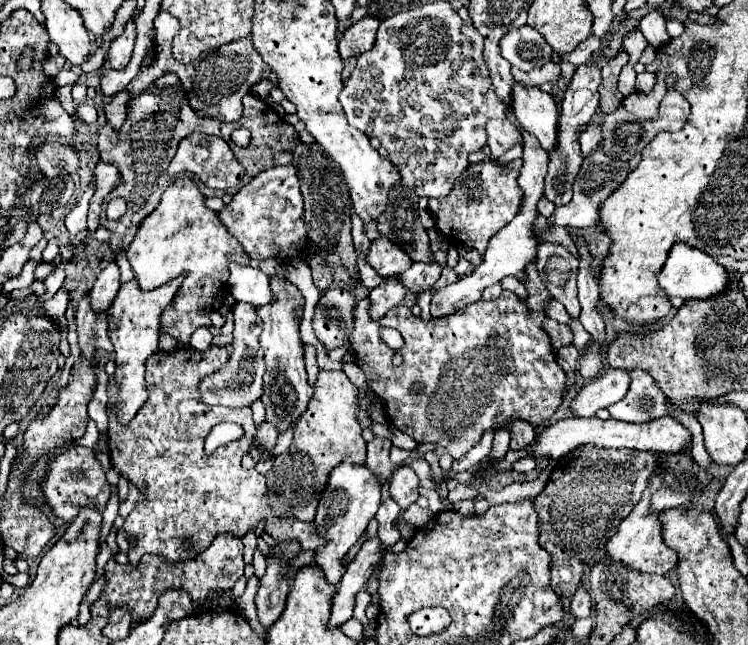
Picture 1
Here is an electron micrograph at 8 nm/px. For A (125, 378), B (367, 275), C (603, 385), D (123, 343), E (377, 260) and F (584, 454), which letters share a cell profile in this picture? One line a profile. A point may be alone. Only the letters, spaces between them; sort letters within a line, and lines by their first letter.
A D
B
C
E
F

